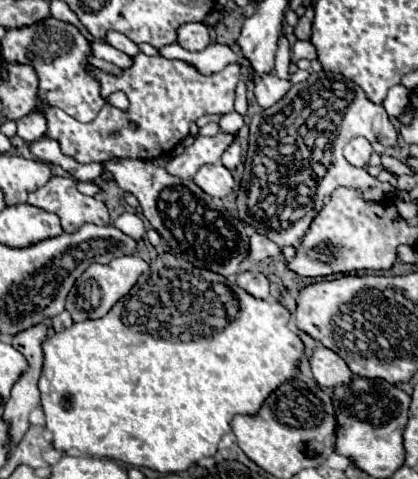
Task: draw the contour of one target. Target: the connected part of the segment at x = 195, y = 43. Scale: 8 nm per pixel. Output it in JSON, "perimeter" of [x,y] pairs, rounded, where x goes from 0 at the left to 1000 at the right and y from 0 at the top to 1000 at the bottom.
{"perimeter":[[[438,48],[423,61],[423,90],[447,106],[486,106],[500,94],[500,69],[486,48]]]}

